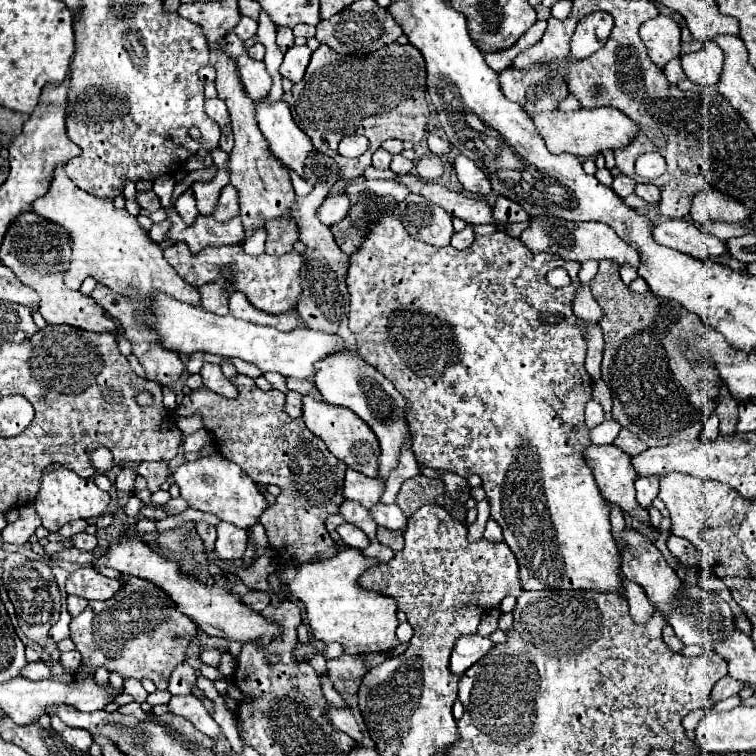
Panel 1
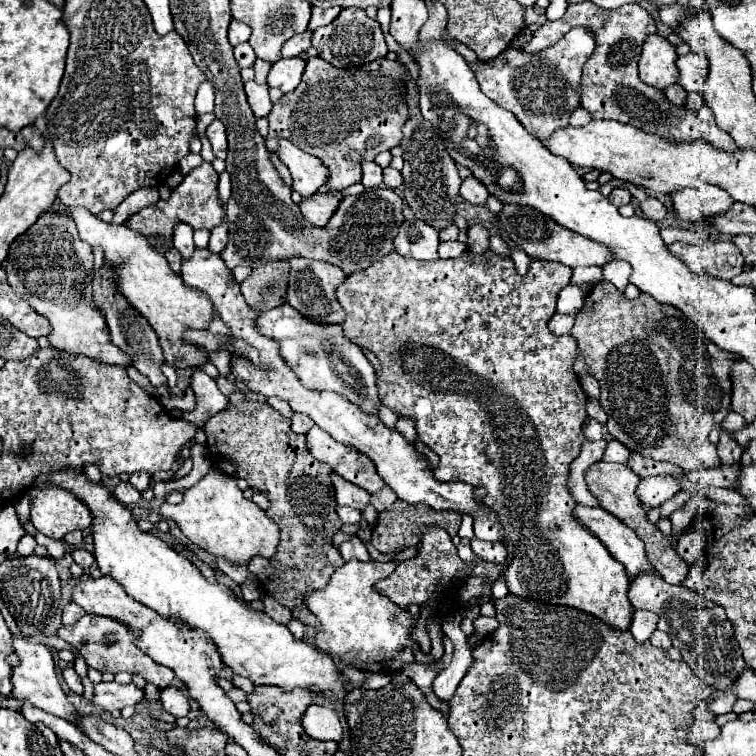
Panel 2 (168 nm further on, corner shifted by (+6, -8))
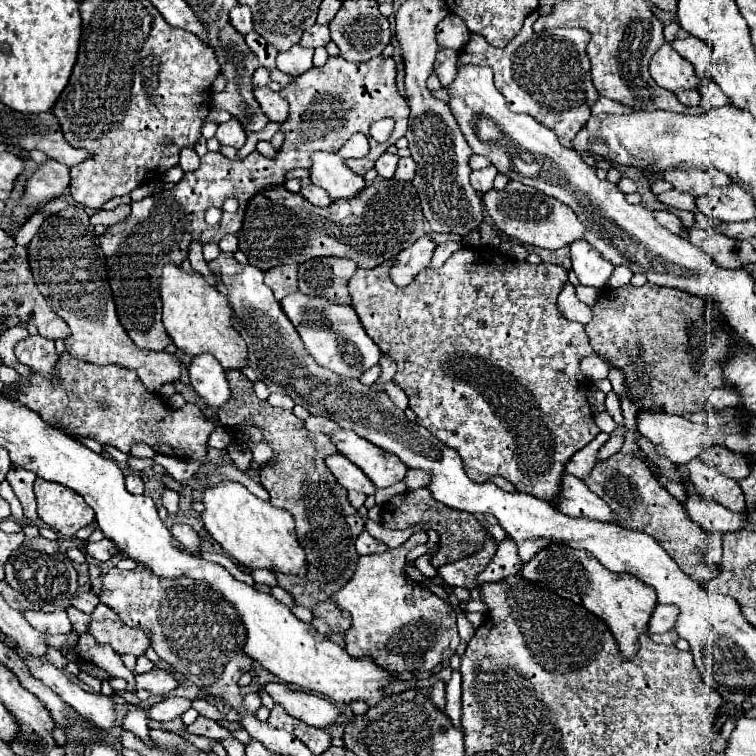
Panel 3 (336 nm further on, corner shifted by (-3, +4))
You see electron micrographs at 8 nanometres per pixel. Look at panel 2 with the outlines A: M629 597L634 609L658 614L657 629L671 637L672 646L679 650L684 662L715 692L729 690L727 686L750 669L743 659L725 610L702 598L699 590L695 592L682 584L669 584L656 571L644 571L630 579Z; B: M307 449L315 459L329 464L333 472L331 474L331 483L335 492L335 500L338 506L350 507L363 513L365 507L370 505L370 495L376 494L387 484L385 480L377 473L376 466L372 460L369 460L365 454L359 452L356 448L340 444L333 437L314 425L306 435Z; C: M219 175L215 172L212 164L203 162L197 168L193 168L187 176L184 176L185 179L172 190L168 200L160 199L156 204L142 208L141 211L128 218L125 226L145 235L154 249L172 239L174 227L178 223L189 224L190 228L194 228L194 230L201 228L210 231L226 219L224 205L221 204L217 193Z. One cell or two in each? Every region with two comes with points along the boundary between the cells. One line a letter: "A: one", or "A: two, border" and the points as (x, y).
A: one
B: two, border (333, 472), (335, 471), (345, 479), (362, 487), (370, 494)
C: one

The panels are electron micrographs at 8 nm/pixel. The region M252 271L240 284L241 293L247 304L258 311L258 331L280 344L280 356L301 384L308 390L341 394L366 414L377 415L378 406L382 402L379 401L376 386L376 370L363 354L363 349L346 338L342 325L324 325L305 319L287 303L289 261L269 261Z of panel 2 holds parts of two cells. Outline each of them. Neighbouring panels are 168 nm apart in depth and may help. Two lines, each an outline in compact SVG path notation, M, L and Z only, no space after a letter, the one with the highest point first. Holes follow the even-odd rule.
M288 260L269 261L254 268L250 276L240 284L241 293L249 306L257 311L272 310L287 303Z
M284 303L272 310L258 311L256 326L263 336L280 344L280 356L305 388L336 392L366 414L377 415L382 402L376 386L376 370L363 354L363 349L346 338L342 325L324 325L305 319L289 303Z

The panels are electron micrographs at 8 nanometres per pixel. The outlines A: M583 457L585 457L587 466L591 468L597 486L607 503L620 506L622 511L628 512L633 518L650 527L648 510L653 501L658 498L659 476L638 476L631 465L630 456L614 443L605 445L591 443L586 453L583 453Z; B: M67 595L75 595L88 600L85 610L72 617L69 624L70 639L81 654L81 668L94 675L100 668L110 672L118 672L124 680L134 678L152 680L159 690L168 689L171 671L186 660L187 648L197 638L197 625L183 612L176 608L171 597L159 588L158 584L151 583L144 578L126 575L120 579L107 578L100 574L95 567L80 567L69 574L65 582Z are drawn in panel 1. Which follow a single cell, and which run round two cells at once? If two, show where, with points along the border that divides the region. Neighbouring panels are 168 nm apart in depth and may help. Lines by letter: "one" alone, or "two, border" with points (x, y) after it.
A: two, border (638, 476), (633, 483), (635, 498), (647, 510)
B: two, border (120, 579), (118, 589), (110, 598), (88, 601)

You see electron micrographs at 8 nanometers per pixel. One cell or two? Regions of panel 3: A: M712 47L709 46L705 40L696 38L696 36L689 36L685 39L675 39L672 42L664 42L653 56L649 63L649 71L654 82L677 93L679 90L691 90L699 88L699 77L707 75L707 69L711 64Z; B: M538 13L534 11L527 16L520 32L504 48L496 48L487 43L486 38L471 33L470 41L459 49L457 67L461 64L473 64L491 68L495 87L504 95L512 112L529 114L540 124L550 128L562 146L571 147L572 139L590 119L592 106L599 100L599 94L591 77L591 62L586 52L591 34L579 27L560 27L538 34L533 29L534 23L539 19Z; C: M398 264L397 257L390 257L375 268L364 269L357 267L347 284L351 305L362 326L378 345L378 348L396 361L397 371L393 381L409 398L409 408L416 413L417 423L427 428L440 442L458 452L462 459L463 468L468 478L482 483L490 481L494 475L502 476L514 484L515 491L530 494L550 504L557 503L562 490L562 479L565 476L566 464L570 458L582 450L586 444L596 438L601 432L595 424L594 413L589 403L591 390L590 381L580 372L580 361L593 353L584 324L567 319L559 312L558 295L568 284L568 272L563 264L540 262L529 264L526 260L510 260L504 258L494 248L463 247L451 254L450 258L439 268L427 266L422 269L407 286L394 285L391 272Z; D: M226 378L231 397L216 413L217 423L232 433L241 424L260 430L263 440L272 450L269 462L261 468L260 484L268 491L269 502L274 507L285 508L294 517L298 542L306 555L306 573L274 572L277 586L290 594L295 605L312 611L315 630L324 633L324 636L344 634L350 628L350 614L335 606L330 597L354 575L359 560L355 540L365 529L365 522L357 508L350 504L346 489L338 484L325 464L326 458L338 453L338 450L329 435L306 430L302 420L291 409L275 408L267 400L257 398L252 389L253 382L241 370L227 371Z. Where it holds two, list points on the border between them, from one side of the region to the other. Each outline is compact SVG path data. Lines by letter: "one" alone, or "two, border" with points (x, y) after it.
A: two, border (671, 42), (671, 45), (691, 64), (694, 73), (698, 77)
B: one
C: one
D: one

